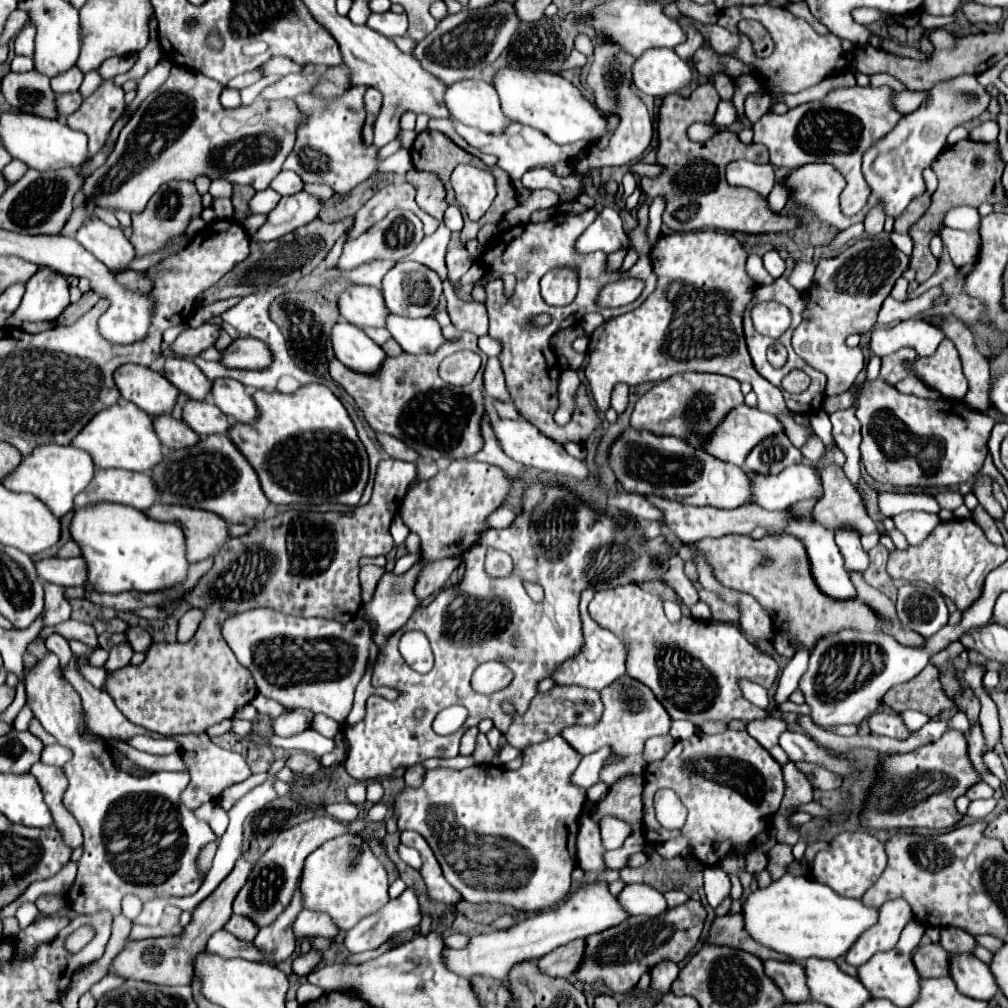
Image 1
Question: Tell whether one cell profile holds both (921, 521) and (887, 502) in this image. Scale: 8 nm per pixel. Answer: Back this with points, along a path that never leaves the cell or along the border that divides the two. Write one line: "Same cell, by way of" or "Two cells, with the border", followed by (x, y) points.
Two cells, with the border (892, 518), (893, 516), (896, 516), (897, 514), (906, 511), (927, 511), (930, 513), (938, 514)

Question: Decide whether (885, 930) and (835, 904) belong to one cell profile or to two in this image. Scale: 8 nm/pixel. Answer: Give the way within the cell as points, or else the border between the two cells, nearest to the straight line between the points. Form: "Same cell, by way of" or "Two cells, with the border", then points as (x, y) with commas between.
Two cells, with the border (845, 957), (845, 954), (848, 954), (849, 950), (856, 945), (861, 934), (877, 925), (879, 921), (879, 907)

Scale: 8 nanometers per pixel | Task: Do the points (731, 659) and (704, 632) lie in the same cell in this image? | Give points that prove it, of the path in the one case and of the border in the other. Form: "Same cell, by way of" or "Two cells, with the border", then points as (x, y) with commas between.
Same cell, by way of (719, 643)

